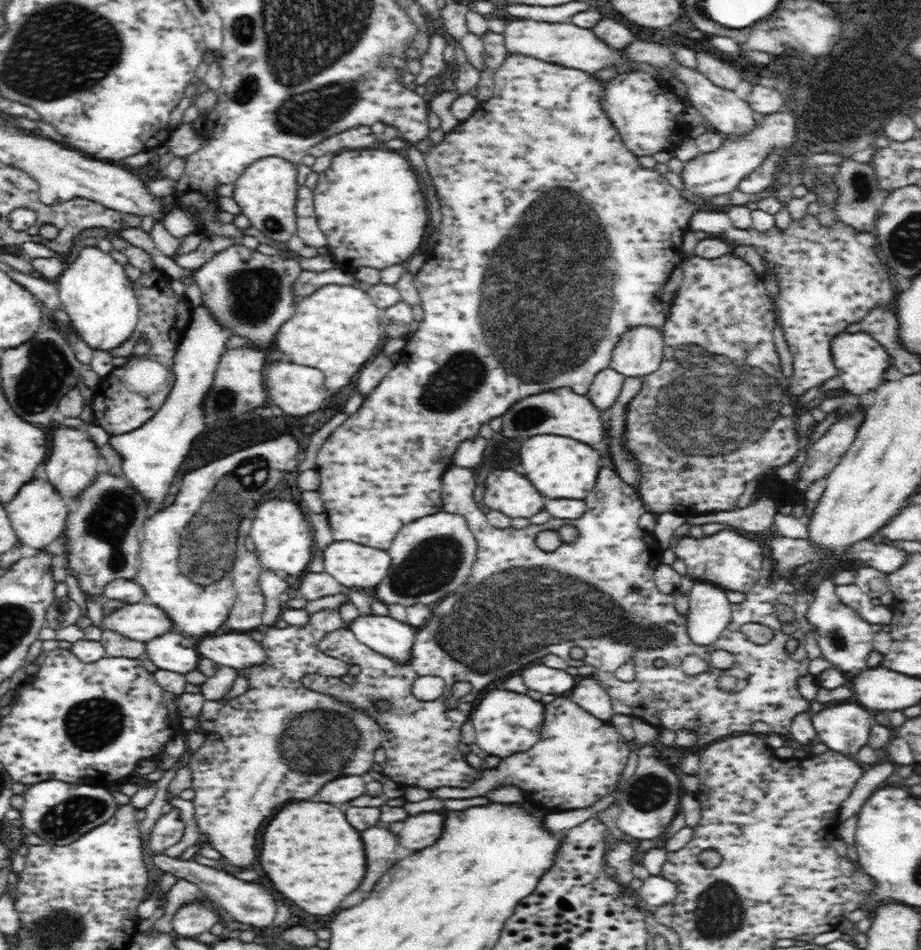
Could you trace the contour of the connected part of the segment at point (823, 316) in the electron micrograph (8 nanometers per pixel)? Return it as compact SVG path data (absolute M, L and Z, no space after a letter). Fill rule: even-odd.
M702 210L693 212L687 230L706 232L710 238L720 239L733 248L752 246L762 258L766 273L778 286L770 303L793 356L789 388L795 397L838 374L833 344L846 326L860 322L874 308L897 312L894 284L878 258L878 240L874 232L858 230L840 220L824 226L809 213L800 220L790 220L784 229L774 226L762 232L754 227L736 228L727 212Z

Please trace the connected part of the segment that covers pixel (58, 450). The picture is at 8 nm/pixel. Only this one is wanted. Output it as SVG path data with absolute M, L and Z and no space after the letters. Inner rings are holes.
M66 427L55 430L53 442L52 454L44 464L44 472L48 477L46 478L47 483L56 490L62 499L81 497L98 478L97 466L100 450L82 430Z

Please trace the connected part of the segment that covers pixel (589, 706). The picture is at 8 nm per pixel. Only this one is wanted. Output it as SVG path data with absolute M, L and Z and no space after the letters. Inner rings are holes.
M593 678L580 680L574 686L574 690L570 692L570 698L584 708L584 710L592 714L592 716L607 723L613 715L611 696Z

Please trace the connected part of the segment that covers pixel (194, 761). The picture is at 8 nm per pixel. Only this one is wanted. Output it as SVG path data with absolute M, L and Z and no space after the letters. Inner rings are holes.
M322 609L310 615L308 626L298 628L269 627L261 643L268 658L264 665L242 671L248 680L247 690L232 699L218 711L215 728L206 734L203 745L185 754L186 769L192 777L195 817L200 832L209 837L209 843L223 858L234 866L248 866L258 854L258 832L266 822L290 800L310 800L324 784L340 780L340 776L364 776L374 766L374 752L381 747L385 737L377 720L365 708L360 708L339 696L318 692L302 684L303 676L322 675L340 679L348 674L349 664L328 656L320 650L320 641L331 632L348 628L339 611Z

